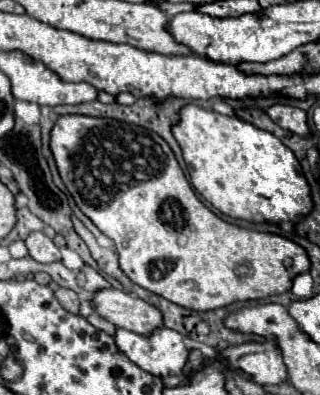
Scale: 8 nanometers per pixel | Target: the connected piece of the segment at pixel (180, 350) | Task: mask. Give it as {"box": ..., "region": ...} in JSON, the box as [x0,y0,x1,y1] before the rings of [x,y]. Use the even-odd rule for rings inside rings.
{"box":[116,329,188,375],"region":[[[116,329],[116,347],[140,369],[158,375],[178,375],[188,359],[182,335],[172,329],[158,329],[152,335],[138,335],[128,329]]]}

